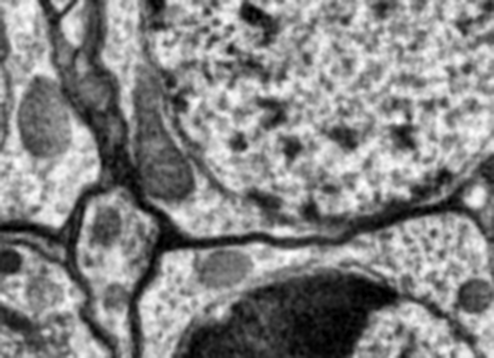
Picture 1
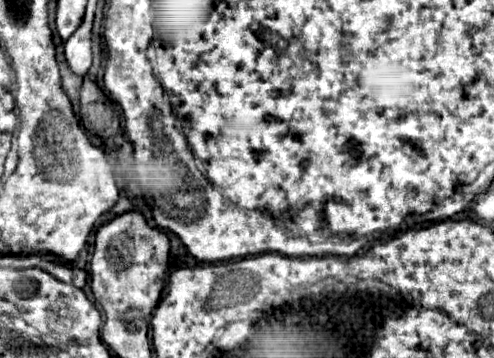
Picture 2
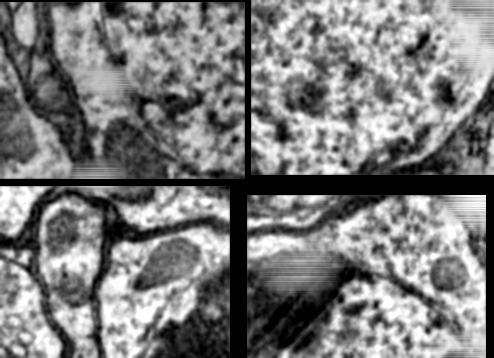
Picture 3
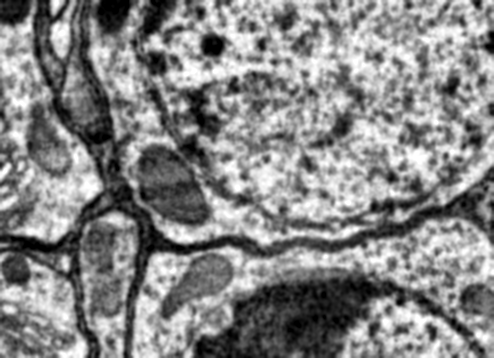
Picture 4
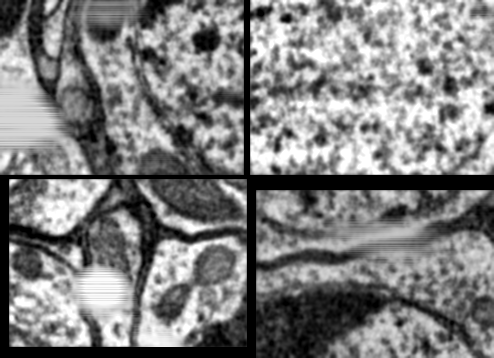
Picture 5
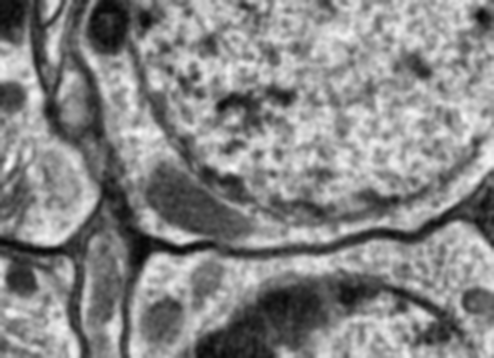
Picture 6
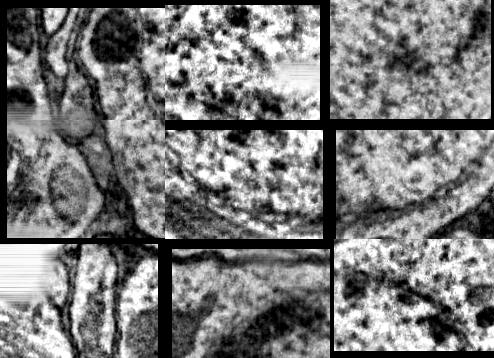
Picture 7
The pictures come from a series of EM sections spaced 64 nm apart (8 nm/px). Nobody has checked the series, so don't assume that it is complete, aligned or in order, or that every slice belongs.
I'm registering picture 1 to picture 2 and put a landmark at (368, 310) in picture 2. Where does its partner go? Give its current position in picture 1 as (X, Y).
(350, 297)

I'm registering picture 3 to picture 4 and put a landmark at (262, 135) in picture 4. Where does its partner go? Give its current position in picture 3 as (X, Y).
(228, 113)

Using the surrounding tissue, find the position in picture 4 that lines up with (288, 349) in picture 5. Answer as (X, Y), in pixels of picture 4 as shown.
(280, 339)

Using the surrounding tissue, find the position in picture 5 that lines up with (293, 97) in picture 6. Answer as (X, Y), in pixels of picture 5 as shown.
(296, 93)

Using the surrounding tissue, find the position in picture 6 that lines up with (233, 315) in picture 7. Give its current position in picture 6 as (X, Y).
(226, 305)

